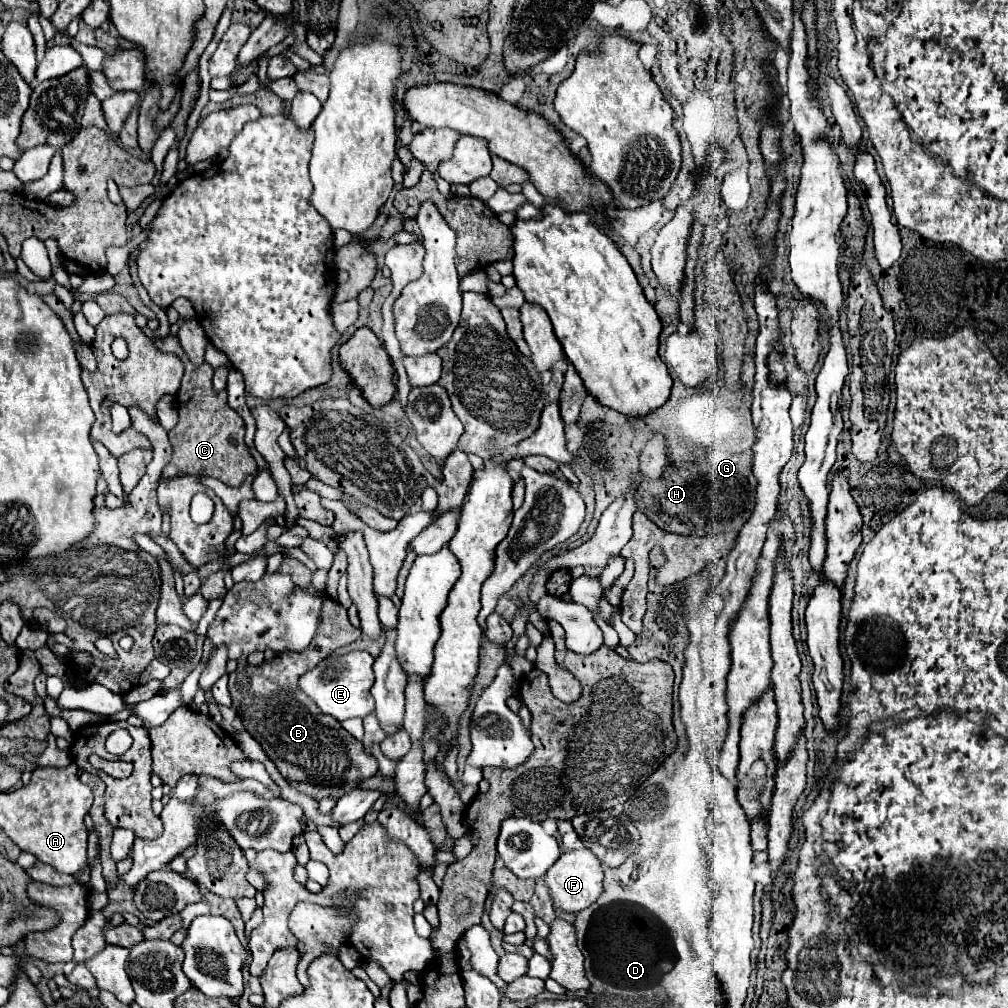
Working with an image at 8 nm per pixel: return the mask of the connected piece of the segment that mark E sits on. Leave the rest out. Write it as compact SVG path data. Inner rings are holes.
M347 652L347 654L333 654L321 660L313 670L303 674L297 682L297 688L307 694L323 714L333 716L335 720L343 722L347 718L363 718L375 710L373 696L369 692L371 684L375 682L373 676L373 656L369 652Z

